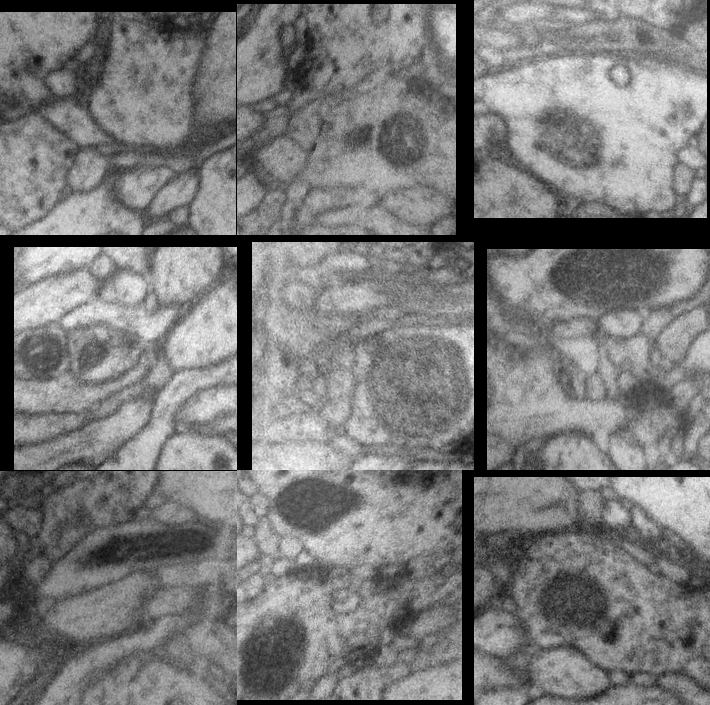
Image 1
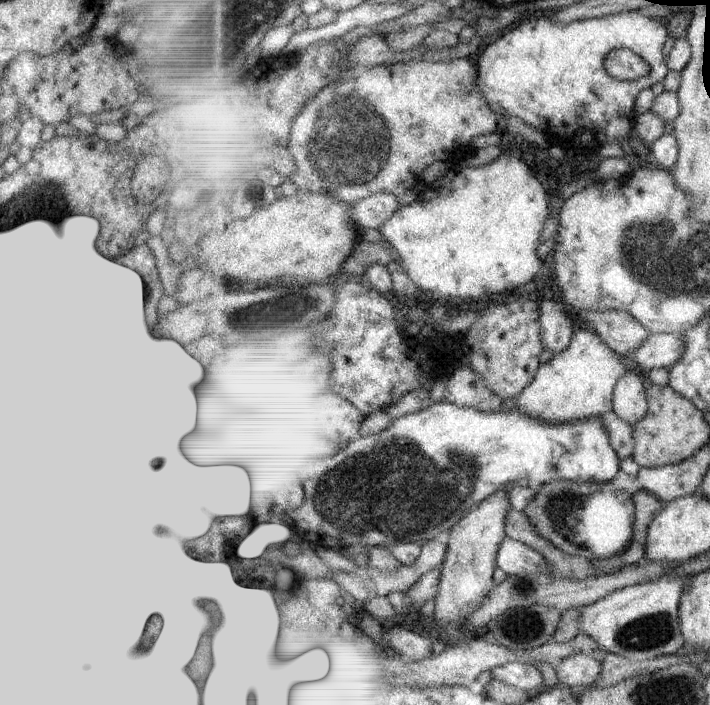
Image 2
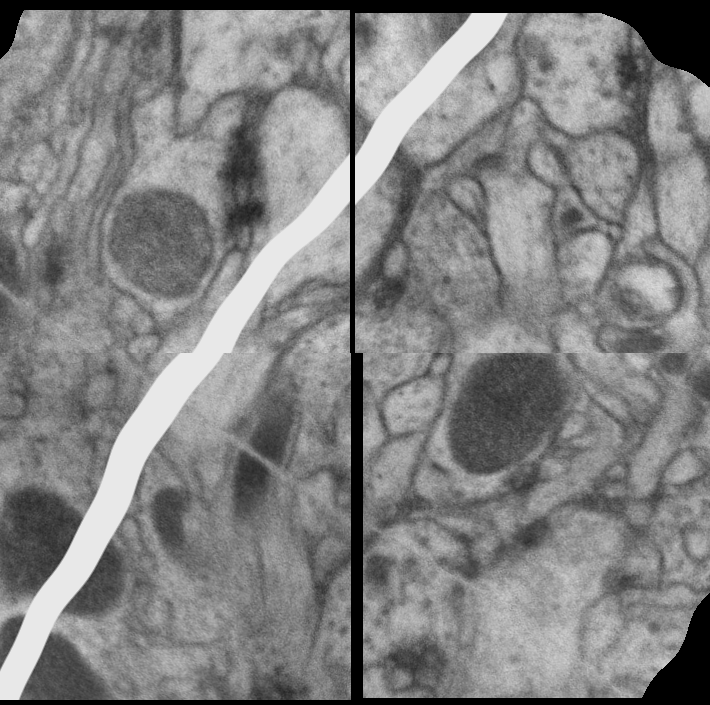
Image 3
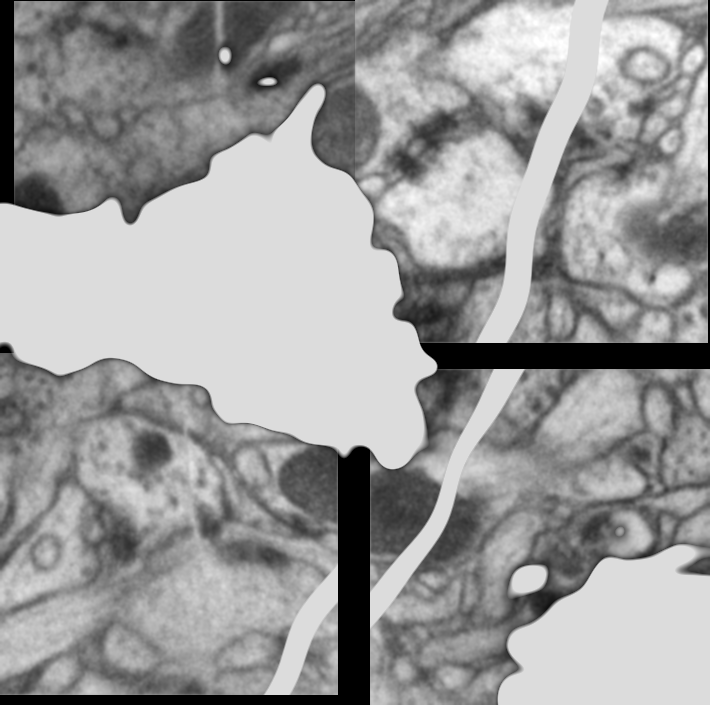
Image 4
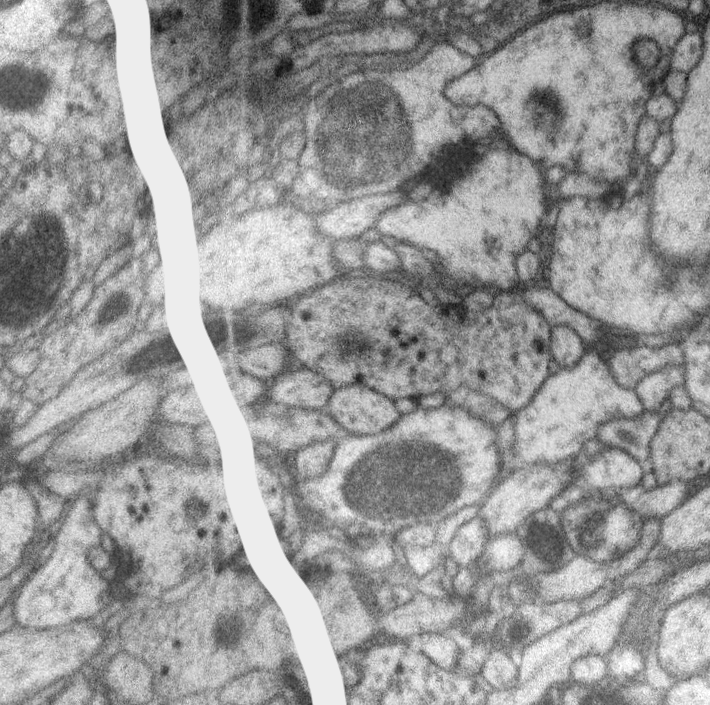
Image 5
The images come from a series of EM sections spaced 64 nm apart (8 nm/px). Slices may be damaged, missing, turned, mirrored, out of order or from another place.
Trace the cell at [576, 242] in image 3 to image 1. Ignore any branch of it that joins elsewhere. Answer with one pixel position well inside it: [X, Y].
[120, 286]

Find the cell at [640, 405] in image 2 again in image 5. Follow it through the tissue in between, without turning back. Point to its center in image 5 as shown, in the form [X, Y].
[655, 390]

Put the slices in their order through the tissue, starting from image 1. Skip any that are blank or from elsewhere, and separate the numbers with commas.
1, 5, 3, 4, 2

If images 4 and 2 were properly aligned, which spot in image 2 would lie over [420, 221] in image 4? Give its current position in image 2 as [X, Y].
[425, 247]

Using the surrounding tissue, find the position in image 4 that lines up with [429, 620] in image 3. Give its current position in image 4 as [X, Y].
[148, 524]

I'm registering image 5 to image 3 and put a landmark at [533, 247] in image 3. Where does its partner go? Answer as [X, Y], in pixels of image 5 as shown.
[578, 419]

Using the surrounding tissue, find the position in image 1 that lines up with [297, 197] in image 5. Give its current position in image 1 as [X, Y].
[349, 437]

